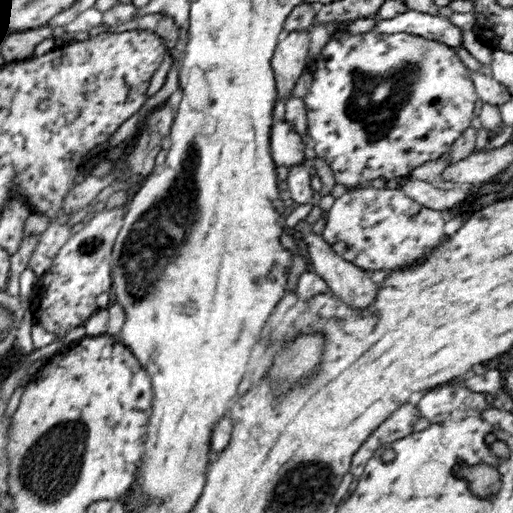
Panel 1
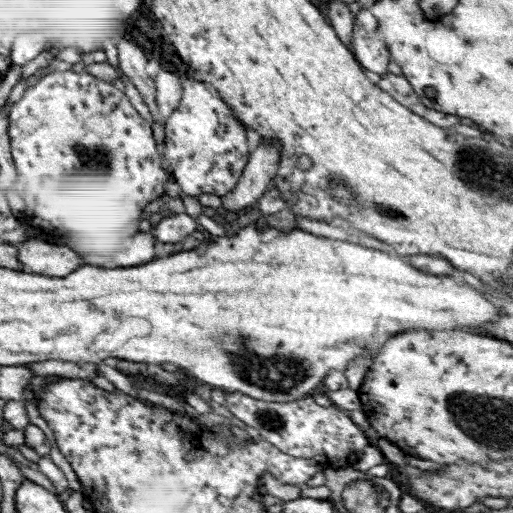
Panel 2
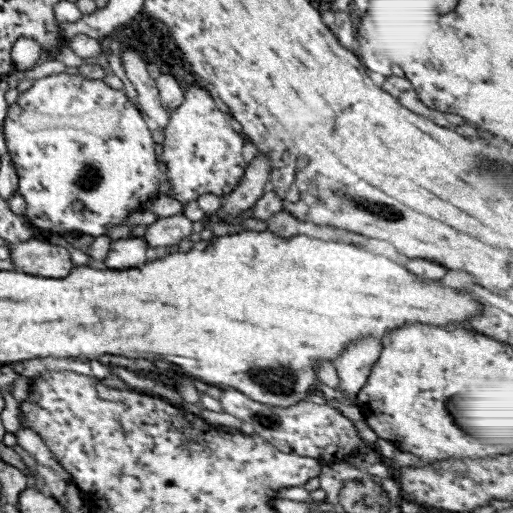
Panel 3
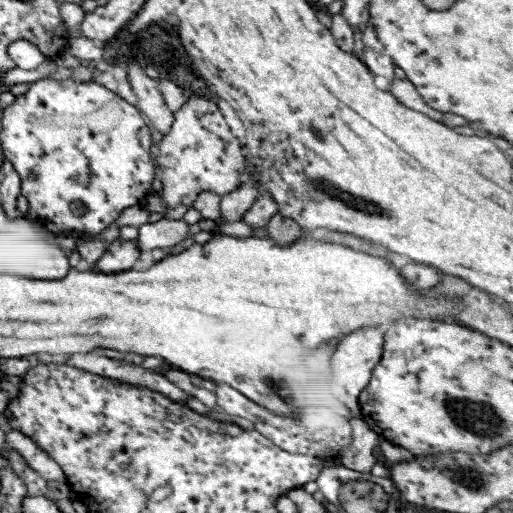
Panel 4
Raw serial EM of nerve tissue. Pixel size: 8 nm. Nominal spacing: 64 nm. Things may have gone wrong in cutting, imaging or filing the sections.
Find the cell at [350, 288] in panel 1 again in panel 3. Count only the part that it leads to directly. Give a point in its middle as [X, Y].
[249, 190]

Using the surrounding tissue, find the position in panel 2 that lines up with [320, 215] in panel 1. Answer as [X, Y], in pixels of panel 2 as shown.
[204, 201]

